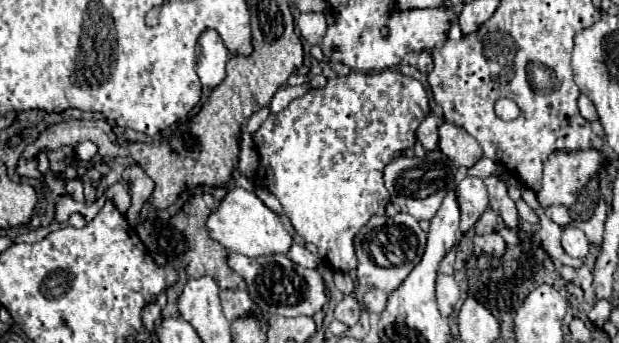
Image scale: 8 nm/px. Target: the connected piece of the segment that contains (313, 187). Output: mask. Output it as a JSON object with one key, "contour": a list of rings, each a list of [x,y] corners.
{"contour":[[[397,69],[367,75],[351,71],[349,75],[329,79],[323,89],[309,89],[303,97],[293,99],[281,113],[269,115],[253,135],[259,153],[257,181],[279,199],[295,231],[319,249],[319,257],[335,271],[353,271],[357,267],[353,237],[359,233],[361,225],[377,215],[377,201],[379,215],[385,213],[385,207],[391,201],[383,185],[383,169],[389,161],[401,157],[405,149],[413,149],[419,117],[425,119],[429,111],[429,99],[423,85]]]}

